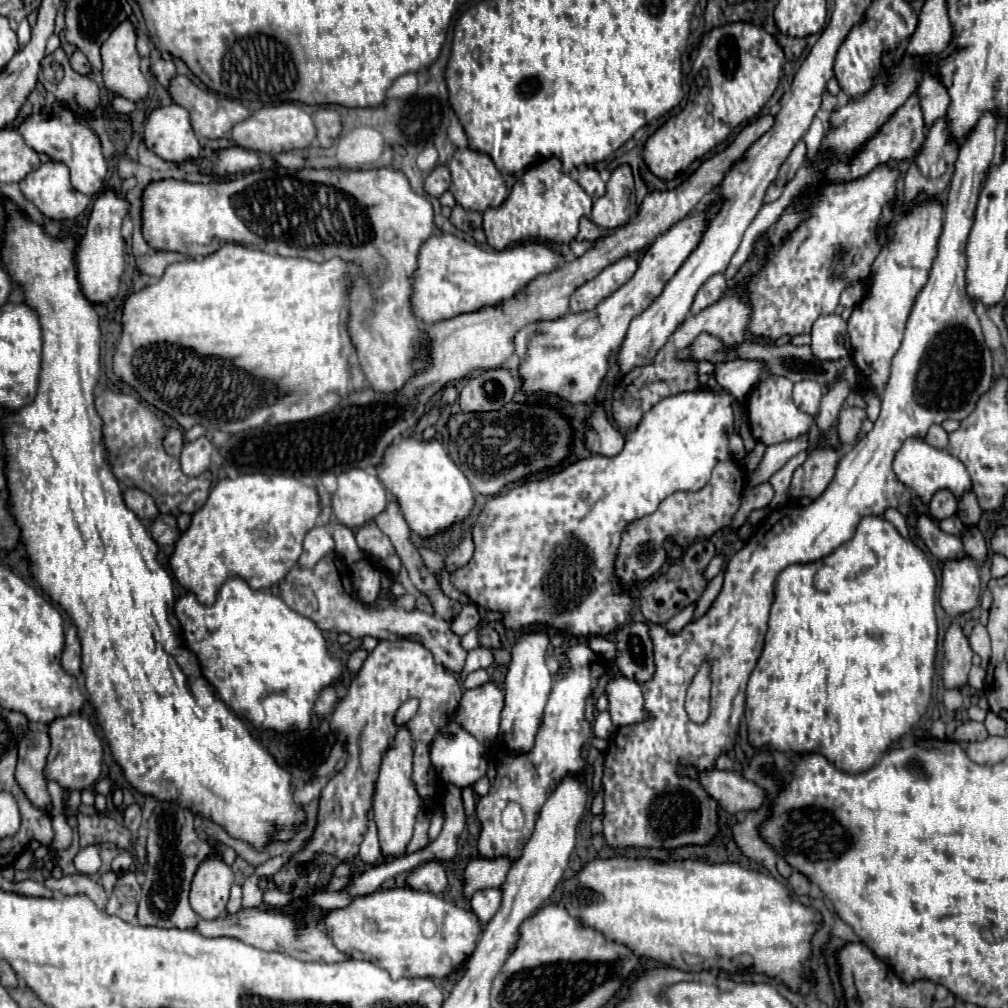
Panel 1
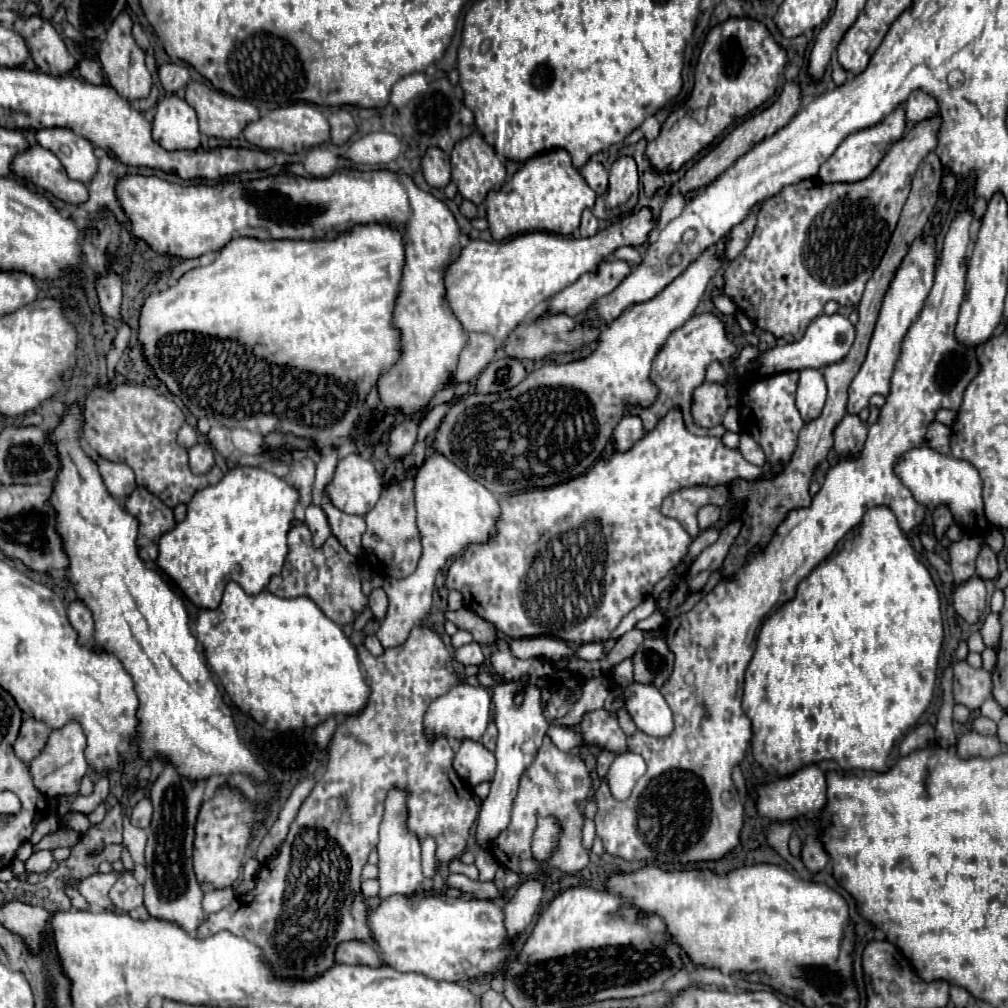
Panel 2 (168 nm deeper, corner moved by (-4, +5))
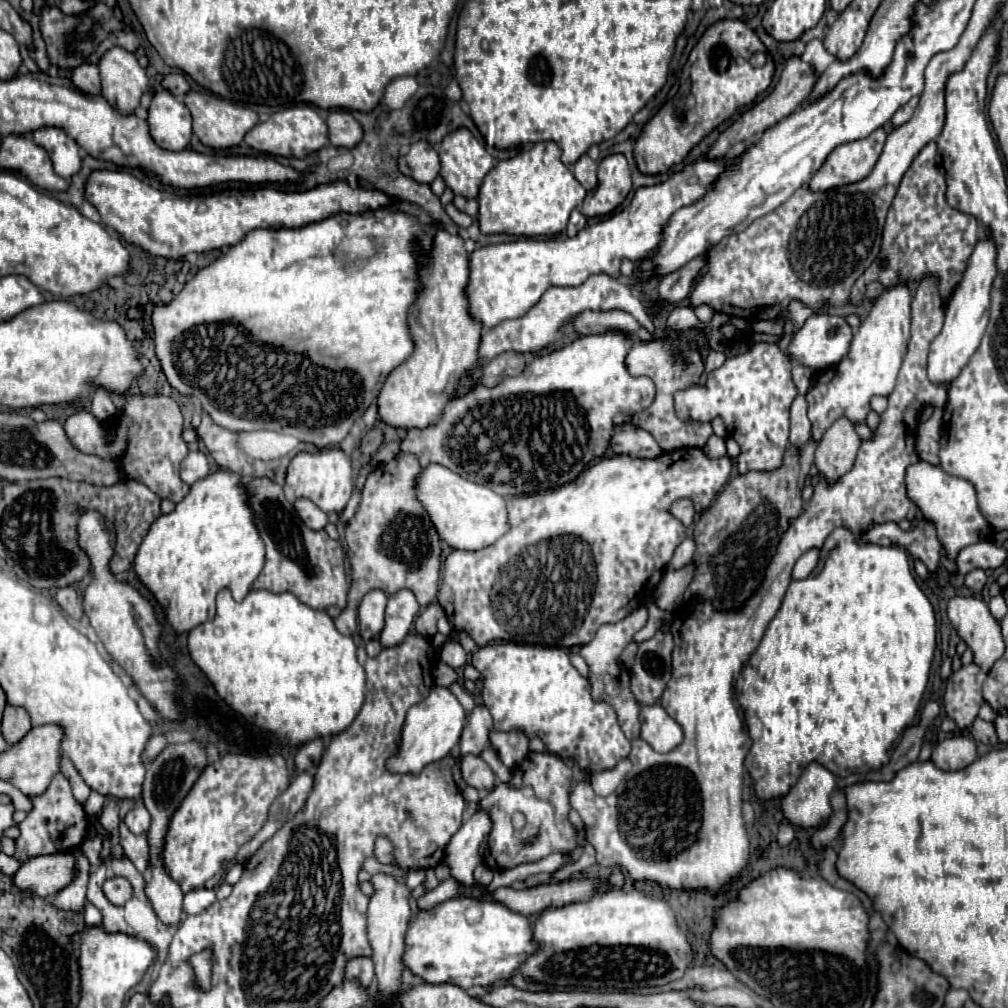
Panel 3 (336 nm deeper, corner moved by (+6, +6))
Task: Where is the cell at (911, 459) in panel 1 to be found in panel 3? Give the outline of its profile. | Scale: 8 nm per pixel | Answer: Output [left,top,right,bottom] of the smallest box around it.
[906,459,992,559]

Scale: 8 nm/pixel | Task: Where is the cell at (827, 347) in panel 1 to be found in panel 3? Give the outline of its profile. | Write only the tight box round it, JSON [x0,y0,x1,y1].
[788,313,852,369]

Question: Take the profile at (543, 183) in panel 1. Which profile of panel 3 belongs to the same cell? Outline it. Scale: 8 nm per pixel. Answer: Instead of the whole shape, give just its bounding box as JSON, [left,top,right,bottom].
[478,141,584,237]

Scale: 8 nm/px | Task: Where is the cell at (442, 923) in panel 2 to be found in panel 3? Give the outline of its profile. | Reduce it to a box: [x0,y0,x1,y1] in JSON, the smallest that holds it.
[402,895,538,989]

